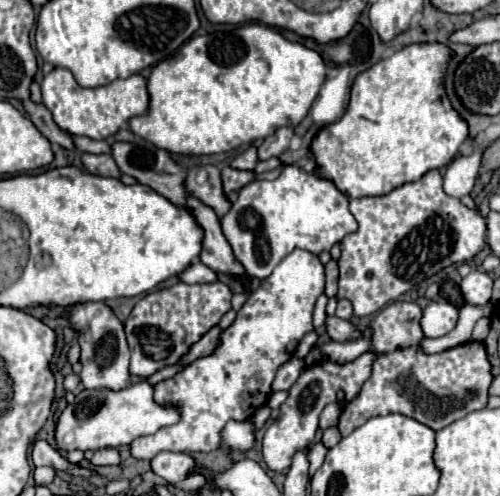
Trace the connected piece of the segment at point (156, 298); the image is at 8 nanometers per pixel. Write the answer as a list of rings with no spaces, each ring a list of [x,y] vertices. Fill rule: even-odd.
[[[180,282],[176,286],[146,294],[126,320],[126,338],[132,350],[130,374],[146,380],[164,366],[178,364],[194,342],[198,342],[210,328],[218,326],[220,318],[230,310],[230,298],[232,290],[228,296],[228,286],[224,282],[192,286]],[[146,348],[162,348],[162,360],[154,360]]]

